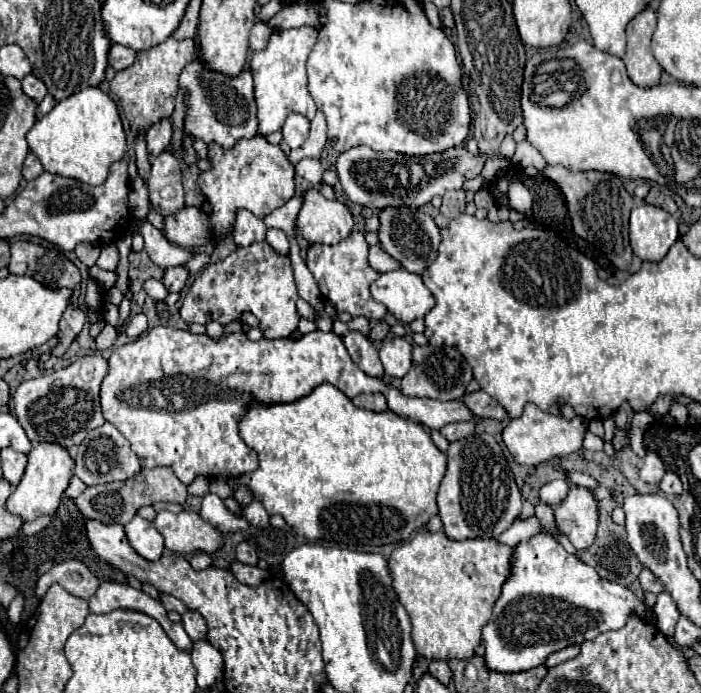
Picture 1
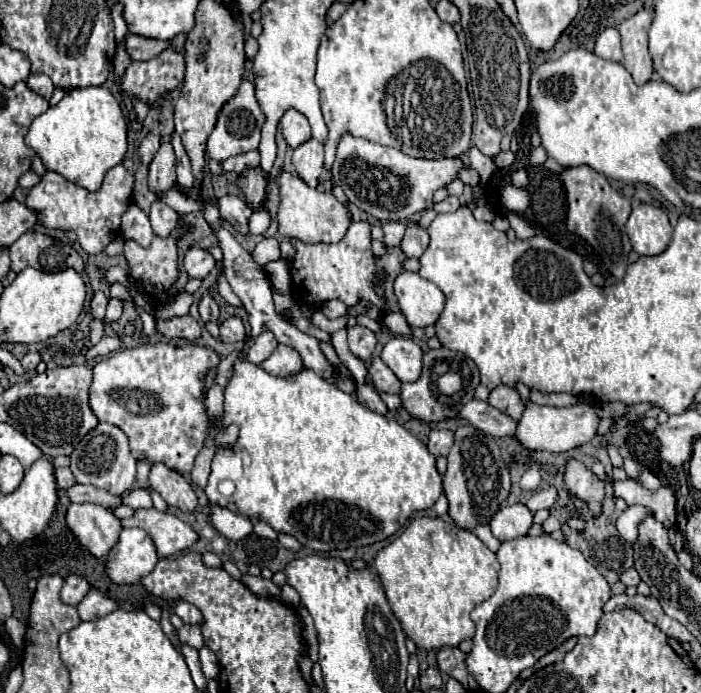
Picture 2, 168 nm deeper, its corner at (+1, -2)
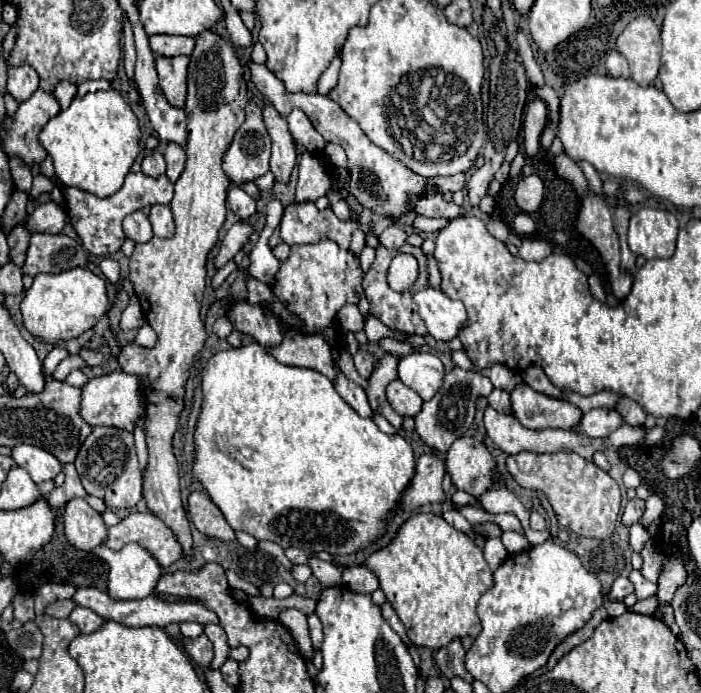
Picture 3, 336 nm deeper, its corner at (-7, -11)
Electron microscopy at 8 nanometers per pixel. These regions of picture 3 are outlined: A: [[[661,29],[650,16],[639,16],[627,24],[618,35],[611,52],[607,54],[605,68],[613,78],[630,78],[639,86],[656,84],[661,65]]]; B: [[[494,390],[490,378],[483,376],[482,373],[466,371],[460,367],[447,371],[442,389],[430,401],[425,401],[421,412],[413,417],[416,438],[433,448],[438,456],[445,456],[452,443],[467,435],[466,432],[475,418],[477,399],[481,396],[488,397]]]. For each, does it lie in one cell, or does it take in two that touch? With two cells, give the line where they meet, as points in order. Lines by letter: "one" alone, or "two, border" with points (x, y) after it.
A: two, border (613, 48), (627, 62), (630, 77)
B: one

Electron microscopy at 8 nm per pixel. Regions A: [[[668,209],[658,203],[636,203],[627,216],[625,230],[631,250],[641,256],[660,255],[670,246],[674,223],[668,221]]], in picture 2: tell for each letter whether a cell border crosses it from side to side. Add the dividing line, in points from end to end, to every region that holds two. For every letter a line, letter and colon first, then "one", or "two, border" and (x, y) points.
A: one

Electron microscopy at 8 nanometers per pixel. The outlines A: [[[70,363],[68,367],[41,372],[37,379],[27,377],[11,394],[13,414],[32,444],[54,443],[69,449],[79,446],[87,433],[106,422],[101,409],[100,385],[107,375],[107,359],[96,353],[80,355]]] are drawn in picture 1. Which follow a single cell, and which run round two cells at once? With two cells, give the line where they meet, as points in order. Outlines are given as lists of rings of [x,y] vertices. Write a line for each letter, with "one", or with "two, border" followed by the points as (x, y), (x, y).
A: one

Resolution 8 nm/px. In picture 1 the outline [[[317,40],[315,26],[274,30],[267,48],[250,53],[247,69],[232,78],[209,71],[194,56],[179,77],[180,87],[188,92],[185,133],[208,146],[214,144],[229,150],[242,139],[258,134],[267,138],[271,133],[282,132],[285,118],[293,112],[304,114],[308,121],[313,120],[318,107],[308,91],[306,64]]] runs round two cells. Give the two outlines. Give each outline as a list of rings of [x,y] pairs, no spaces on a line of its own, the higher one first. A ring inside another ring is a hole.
[[[315,26],[274,30],[266,49],[250,53],[247,69],[254,80],[258,134],[263,137],[282,132],[285,118],[293,112],[304,114],[308,121],[315,118],[318,107],[308,91],[306,64],[317,40],[318,30]]]
[[[194,56],[192,63],[184,67],[179,83],[180,87],[188,92],[184,131],[194,137],[194,140],[229,150],[238,144],[238,141],[258,135],[258,109],[254,96],[254,80],[249,69],[244,69],[240,75],[231,78],[216,71],[209,71],[201,60]]]

